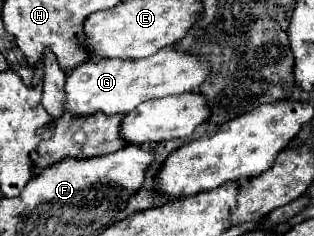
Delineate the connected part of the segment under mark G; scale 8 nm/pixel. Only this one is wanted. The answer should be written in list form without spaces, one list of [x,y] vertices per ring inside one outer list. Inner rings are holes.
[[[164,48],[142,60],[88,60],[66,76],[66,112],[74,116],[88,116],[98,110],[104,114],[128,114],[128,110],[134,110],[140,102],[198,90],[206,78],[208,60],[196,58],[196,54],[184,54],[176,48]]]

